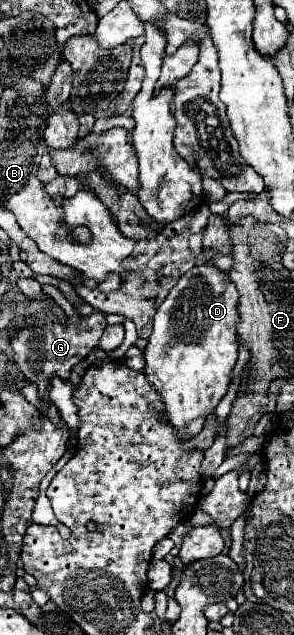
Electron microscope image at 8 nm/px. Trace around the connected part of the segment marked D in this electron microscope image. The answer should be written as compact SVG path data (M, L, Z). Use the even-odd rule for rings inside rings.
M198 263L188 273L184 273L172 287L164 303L154 315L154 331L144 349L146 357L146 377L160 391L166 405L166 417L184 439L198 435L204 425L206 415L210 415L218 401L226 395L230 385L230 373L238 359L238 291L230 277L220 271L214 263Z

